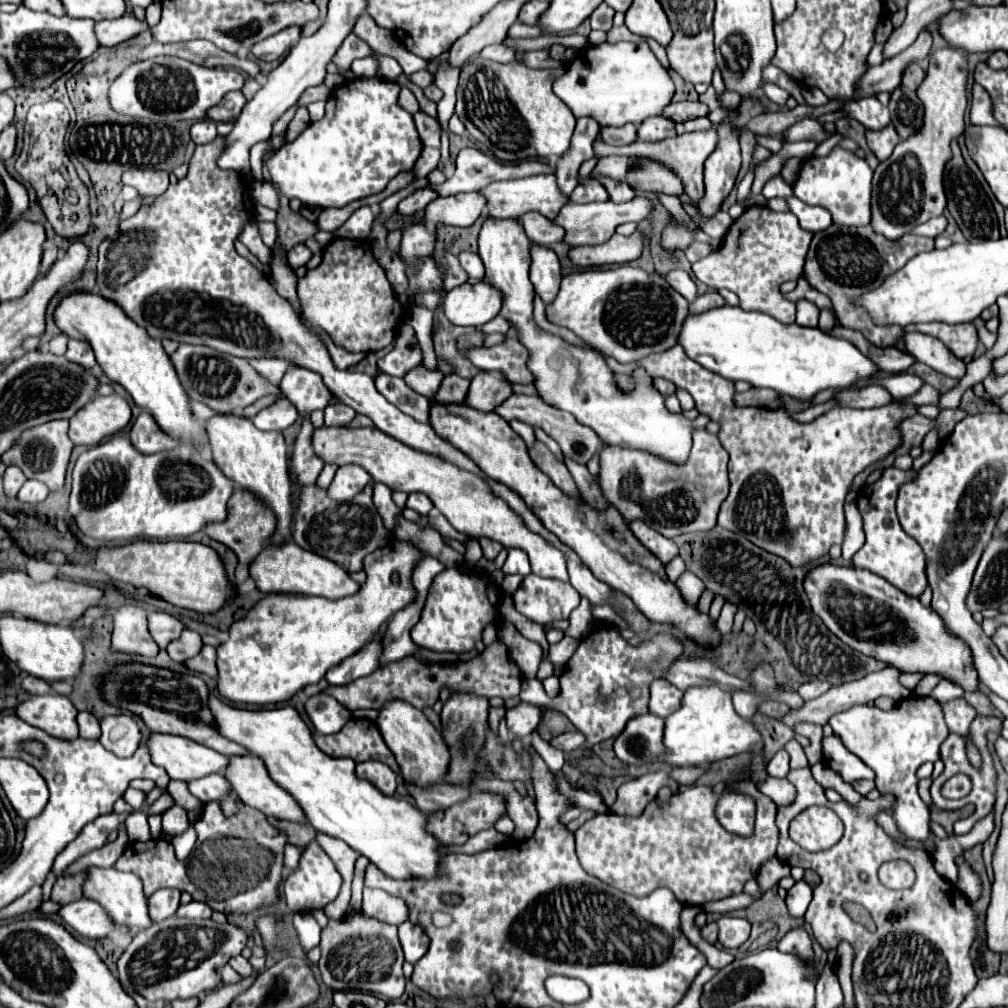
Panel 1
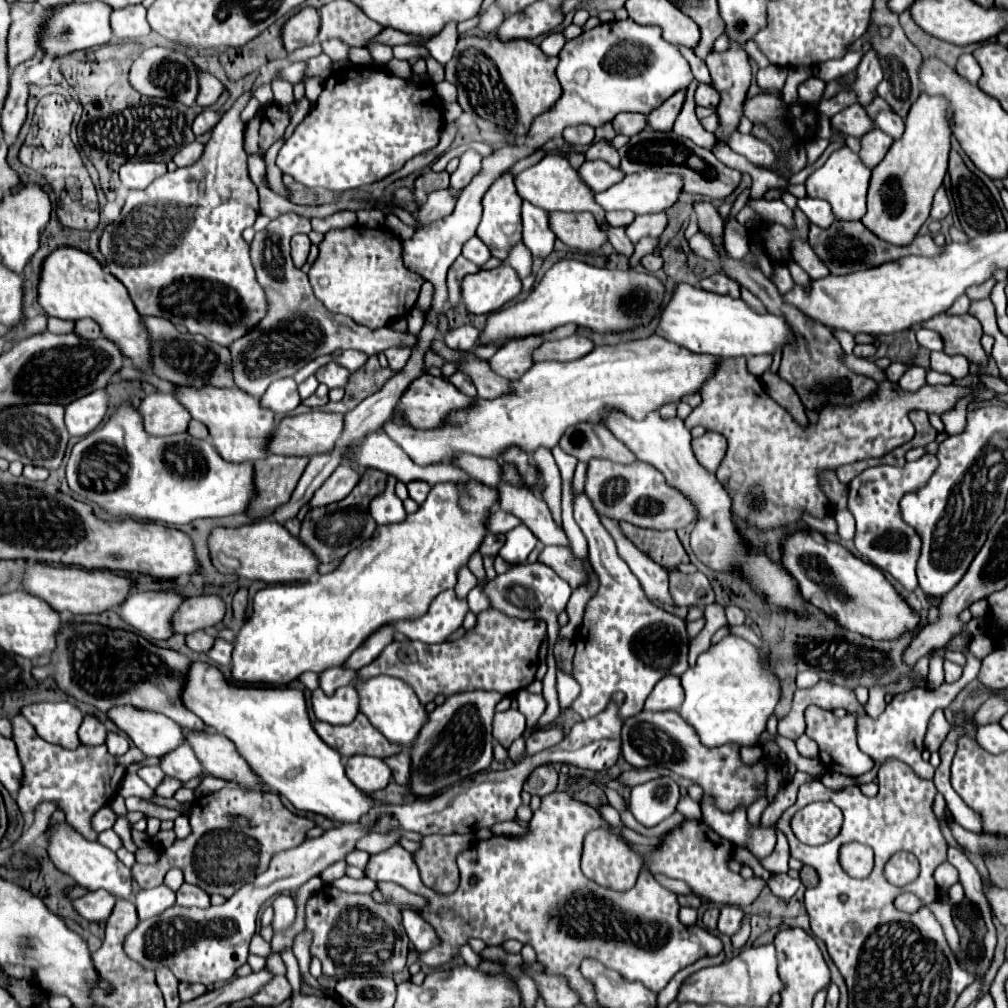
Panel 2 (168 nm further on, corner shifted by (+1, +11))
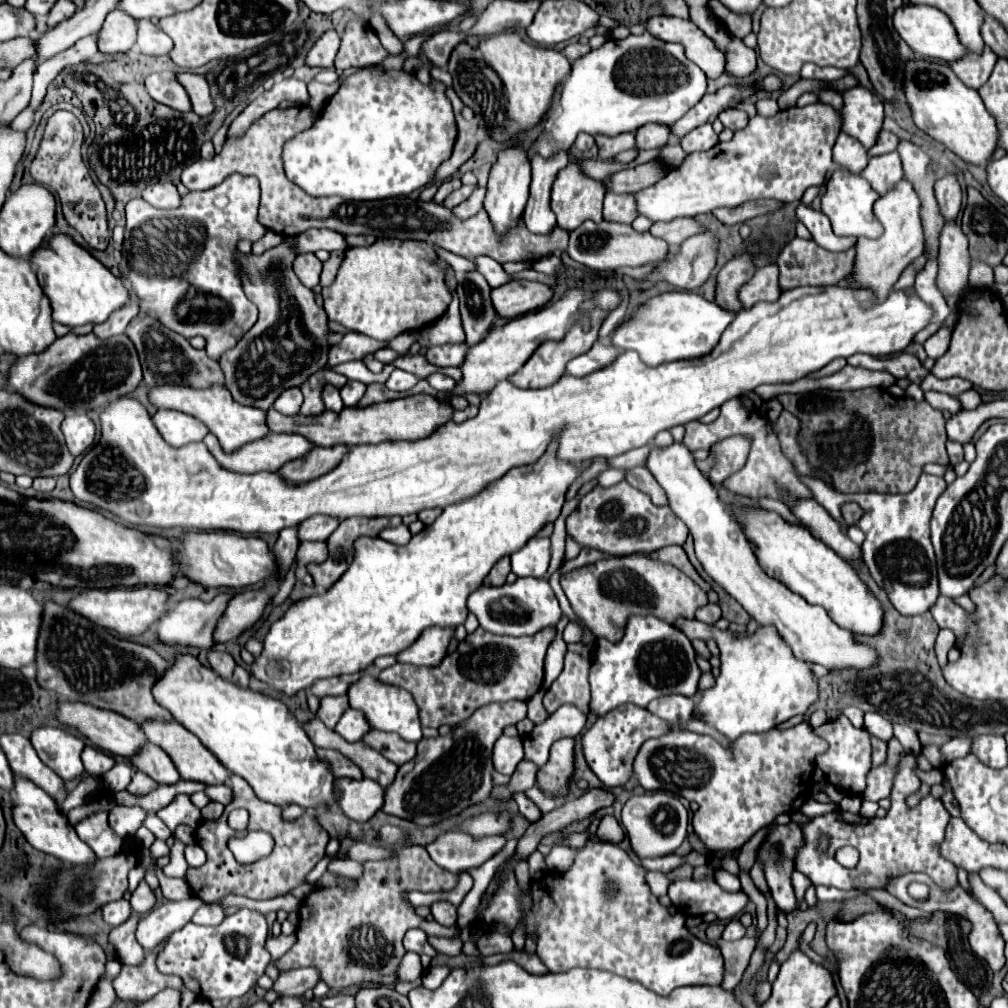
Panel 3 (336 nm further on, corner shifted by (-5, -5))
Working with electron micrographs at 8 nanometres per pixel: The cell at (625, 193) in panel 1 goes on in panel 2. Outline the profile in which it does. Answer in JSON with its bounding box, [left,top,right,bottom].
[584,140,620,166]

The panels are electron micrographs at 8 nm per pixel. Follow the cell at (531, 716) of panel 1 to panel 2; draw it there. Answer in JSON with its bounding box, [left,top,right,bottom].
[494,710,526,750]

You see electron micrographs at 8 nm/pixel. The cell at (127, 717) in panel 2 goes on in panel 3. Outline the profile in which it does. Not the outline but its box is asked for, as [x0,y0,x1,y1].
[58,704,148,758]

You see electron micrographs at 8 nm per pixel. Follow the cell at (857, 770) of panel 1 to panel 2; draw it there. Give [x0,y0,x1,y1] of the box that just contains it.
[804,706,874,776]

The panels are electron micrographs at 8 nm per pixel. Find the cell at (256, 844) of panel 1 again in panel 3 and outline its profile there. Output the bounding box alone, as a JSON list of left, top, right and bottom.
[184,776,330,904]

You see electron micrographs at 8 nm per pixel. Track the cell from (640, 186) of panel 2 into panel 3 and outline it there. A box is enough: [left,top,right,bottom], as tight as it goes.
[636,102,840,222]

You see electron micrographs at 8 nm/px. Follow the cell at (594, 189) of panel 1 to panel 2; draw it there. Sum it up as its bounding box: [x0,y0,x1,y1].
[580,160,624,192]

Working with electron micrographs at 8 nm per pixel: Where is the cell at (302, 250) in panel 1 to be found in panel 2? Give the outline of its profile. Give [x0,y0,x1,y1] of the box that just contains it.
[292,234,312,268]

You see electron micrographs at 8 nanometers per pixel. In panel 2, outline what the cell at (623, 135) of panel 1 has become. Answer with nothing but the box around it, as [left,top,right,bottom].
[612,114,646,136]

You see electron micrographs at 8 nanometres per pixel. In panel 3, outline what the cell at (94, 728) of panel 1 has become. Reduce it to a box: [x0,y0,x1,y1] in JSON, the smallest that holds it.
[82,746,114,776]

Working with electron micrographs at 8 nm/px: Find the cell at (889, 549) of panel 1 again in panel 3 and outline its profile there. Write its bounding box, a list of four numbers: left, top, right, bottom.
[802,474,946,614]

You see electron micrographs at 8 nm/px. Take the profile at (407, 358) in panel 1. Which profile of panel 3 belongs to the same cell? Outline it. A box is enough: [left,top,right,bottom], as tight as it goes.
[386,370,418,392]

